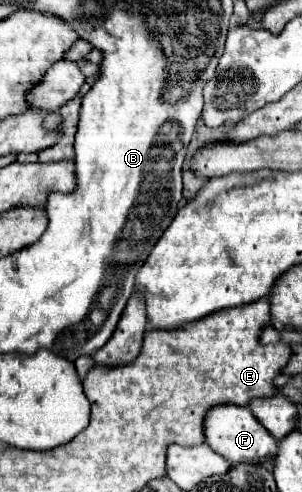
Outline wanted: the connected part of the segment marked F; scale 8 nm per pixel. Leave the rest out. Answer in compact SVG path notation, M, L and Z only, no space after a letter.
M215 405L207 411L203 419L203 435L205 443L219 453L221 457L235 463L261 463L267 459L273 459L277 455L277 439L263 429L263 425L253 417L249 407L237 407L237 405Z

